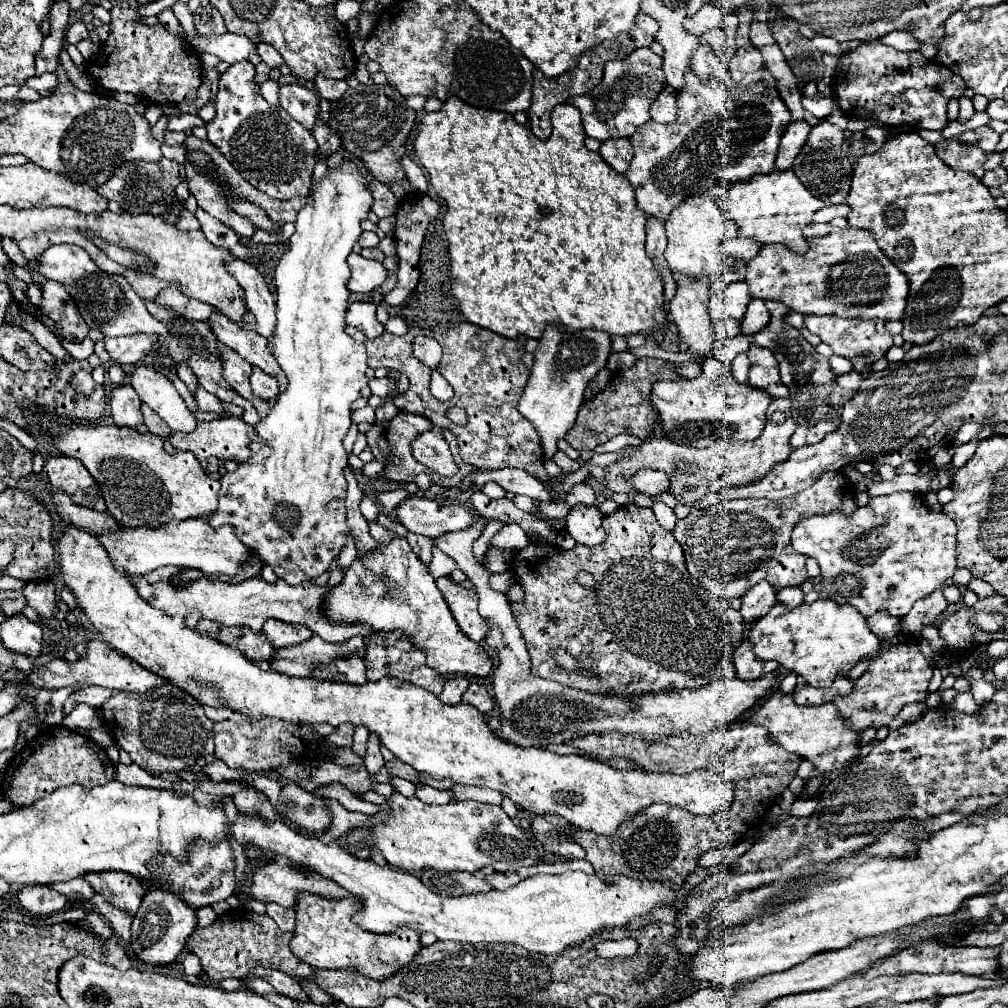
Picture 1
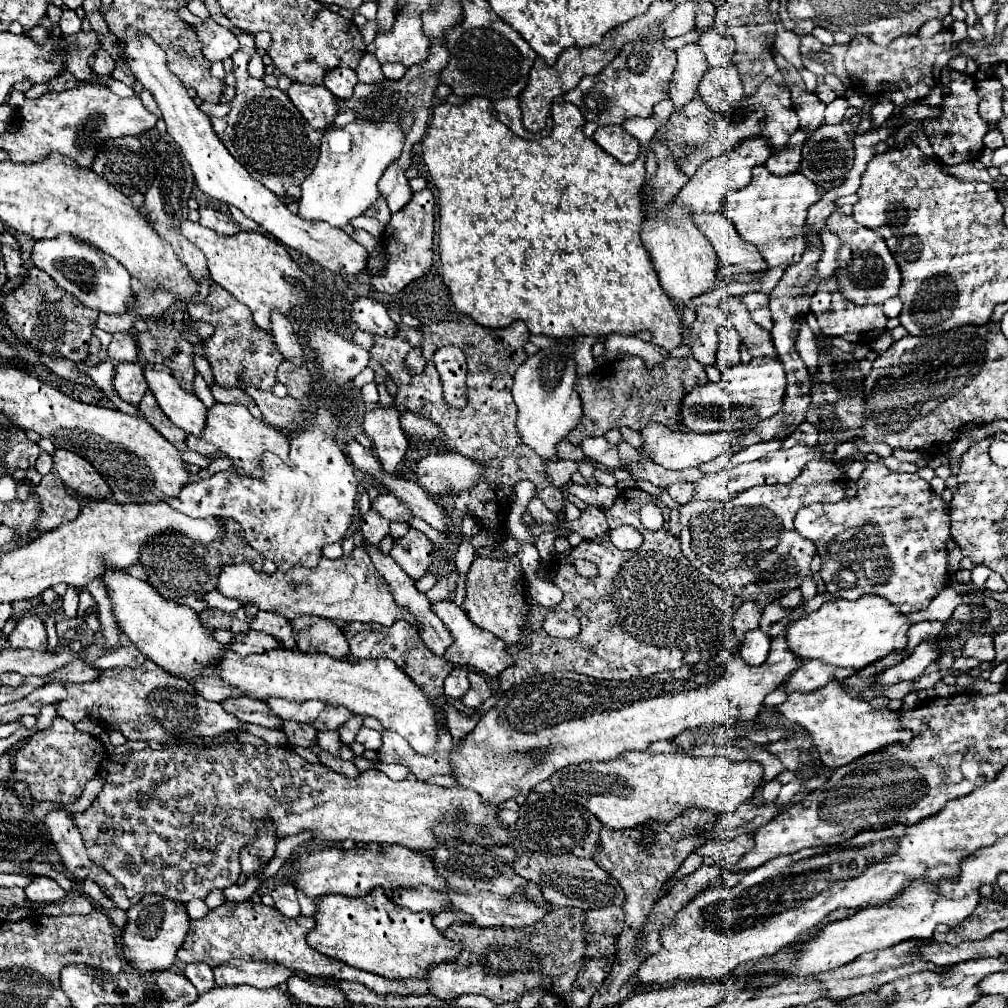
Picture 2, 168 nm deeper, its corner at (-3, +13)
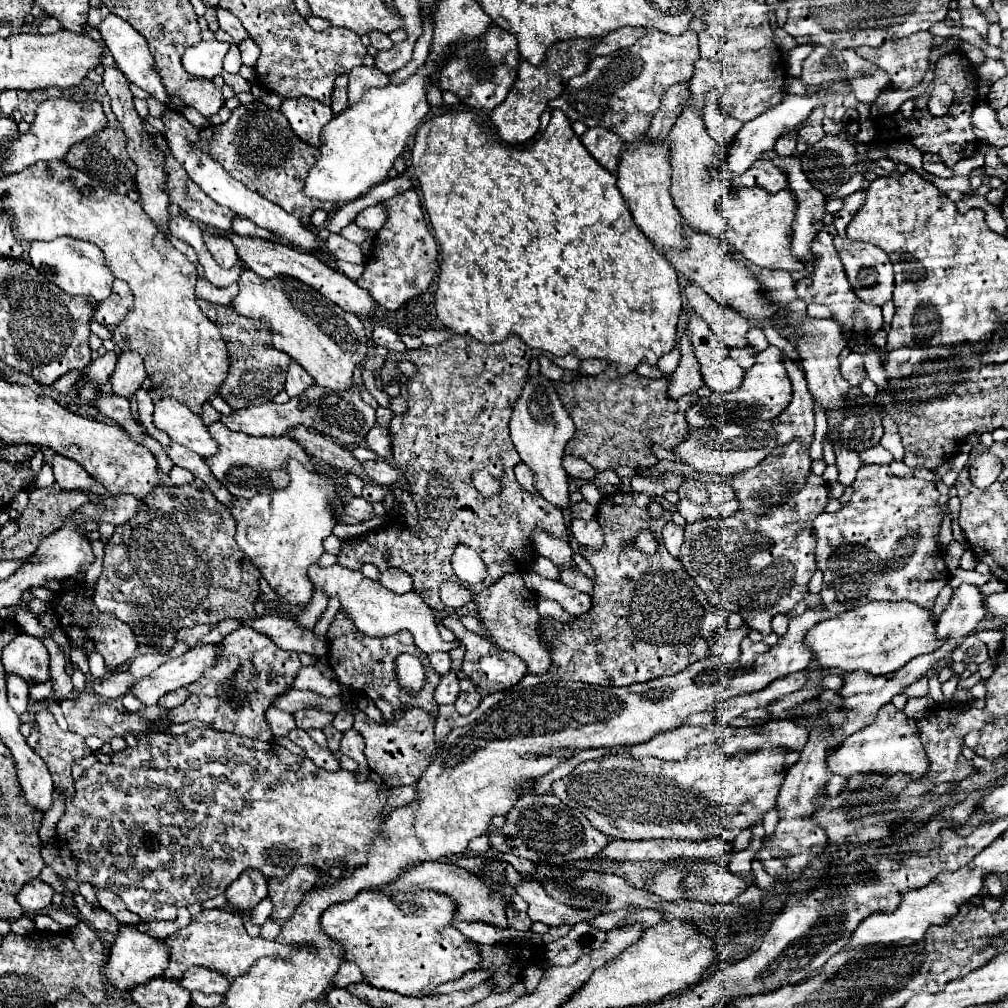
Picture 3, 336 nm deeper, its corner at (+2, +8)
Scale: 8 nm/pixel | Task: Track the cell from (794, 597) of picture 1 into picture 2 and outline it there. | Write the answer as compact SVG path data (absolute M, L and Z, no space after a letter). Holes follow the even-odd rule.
M791 589L787 591L781 599L779 599L779 605L781 607L797 607L801 601L801 591L799 589Z

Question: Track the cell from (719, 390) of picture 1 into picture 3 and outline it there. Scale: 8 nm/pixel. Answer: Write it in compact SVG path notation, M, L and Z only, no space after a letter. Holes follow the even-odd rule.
M768 346L766 352L756 354L756 362L752 368L746 370L744 382L738 390L728 394L710 394L708 398L700 398L690 410L688 410L688 424L692 428L702 426L718 426L718 424L740 424L744 426L748 420L772 420L776 418L792 398L792 384L788 378L788 372L784 368L782 352L776 346Z

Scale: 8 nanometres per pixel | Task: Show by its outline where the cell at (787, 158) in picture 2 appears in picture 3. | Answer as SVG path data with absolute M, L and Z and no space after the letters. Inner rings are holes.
M756 160L754 166L750 166L750 170L746 170L740 176L734 176L732 180L736 188L758 186L762 190L768 190L770 194L776 194L786 188L786 174L782 174L782 170L778 170L778 166L774 166L770 160Z

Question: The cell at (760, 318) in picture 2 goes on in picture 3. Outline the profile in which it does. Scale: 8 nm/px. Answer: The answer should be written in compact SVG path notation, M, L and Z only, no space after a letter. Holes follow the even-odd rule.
M750 328L748 334L746 334L746 338L748 338L750 346L754 346L758 352L762 352L762 350L768 348L768 340L766 340L762 328Z

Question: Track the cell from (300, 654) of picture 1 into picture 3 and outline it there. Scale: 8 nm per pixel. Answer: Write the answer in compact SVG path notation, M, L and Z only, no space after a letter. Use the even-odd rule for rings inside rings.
M206 644L190 648L184 656L172 658L168 664L160 666L150 676L140 680L132 688L132 692L144 706L152 706L166 692L172 692L198 680L202 676L202 670L214 666L216 660L218 660L218 646Z

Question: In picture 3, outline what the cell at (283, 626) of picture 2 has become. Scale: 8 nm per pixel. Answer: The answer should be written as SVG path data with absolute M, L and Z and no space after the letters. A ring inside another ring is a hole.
M240 626L222 640L216 666L208 668L202 674L202 678L186 686L190 694L188 700L172 708L166 714L166 722L178 724L188 720L200 720L210 724L214 730L236 732L248 738L270 742L272 732L266 720L266 710L274 704L278 696L282 696L286 690L292 688L292 680L300 670L300 666L302 664L296 652L280 650L264 634L258 634L248 626ZM250 670L256 670L258 674L266 674L270 684L250 684Z

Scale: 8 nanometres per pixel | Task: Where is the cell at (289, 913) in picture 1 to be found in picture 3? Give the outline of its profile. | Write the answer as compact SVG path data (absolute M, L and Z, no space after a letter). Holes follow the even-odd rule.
M264 898L252 912L250 912L250 918L252 918L252 922L254 924L258 924L258 926L262 926L266 920L268 920L268 916L270 916L270 912L272 912L272 906L270 906L270 898Z

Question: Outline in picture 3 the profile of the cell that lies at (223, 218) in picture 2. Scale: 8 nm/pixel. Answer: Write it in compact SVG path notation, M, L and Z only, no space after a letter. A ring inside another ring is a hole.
M204 232L204 242L220 268L232 268L234 264L238 264L238 258L234 258L234 246L226 242L226 236Z

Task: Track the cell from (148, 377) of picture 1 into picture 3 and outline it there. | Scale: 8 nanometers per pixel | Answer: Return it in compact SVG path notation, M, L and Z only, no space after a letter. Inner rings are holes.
M158 400L154 404L152 420L154 426L166 432L174 442L194 450L204 458L210 458L218 452L218 442L208 434L208 428L202 422L202 418L176 400Z

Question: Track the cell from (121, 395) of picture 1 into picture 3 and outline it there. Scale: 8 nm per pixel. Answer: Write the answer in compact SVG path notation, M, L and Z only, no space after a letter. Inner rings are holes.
M120 350L116 370L110 378L114 394L128 398L142 386L144 378L146 378L146 370L142 358L134 350Z

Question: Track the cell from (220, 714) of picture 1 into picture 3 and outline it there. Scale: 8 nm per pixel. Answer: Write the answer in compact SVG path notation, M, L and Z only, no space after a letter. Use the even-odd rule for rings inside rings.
M272 706L272 708L266 712L266 718L268 718L268 722L270 722L270 728L272 728L272 734L274 734L274 736L288 736L288 732L296 728L292 714L288 714L288 712L280 710L280 708L274 708L274 706Z

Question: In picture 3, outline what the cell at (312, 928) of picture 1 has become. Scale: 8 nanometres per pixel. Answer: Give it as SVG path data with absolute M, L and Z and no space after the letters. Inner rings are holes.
M378 888L362 890L354 900L332 904L322 914L322 930L344 946L344 958L360 966L366 982L416 998L432 996L440 984L480 968L478 944L458 932L452 922L454 900L446 894L428 892L416 912L404 914L392 896Z

